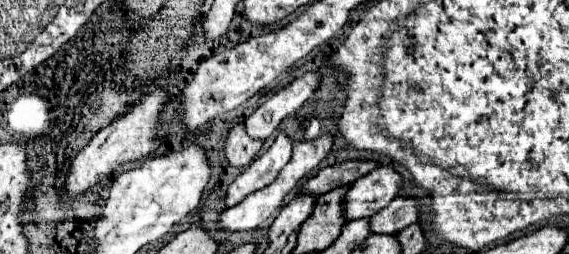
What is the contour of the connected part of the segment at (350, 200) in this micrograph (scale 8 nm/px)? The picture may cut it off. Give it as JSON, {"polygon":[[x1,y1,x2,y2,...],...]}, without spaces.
{"polygon":[[390,165,370,171,362,179,354,181,350,187,344,205,346,219,372,217,398,195,402,185,404,185,402,175,394,171]]}

